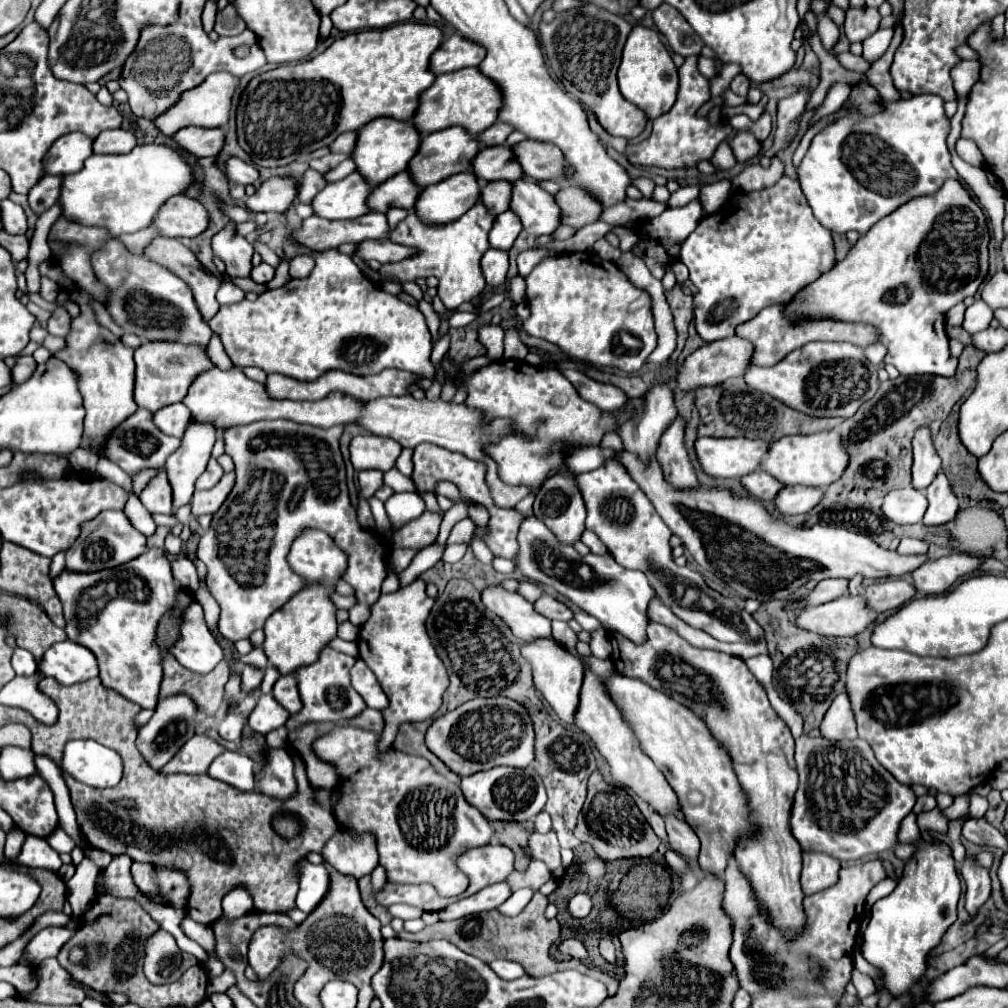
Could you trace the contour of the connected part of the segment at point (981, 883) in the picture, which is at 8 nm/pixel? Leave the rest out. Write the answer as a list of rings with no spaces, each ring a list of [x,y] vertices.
[[[966,856],[966,862],[962,866],[962,876],[966,880],[966,910],[974,918],[978,910],[984,906],[984,902],[990,898],[990,876],[988,870],[978,868],[974,864],[972,856]]]

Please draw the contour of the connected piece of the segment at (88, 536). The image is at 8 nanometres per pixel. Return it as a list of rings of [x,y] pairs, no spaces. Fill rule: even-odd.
[[[106,510],[96,516],[96,520],[88,520],[80,528],[78,540],[70,546],[66,568],[76,572],[96,572],[104,568],[120,566],[136,556],[140,556],[146,550],[146,536],[138,532],[128,516],[122,510]]]

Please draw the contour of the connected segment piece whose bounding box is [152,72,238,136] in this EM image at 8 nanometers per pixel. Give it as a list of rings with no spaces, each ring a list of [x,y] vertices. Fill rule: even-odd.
[[[218,72],[218,74],[210,74],[200,86],[186,90],[180,100],[168,108],[166,112],[162,112],[162,116],[154,118],[154,126],[164,134],[164,136],[174,136],[178,130],[188,128],[188,126],[200,126],[200,128],[220,128],[228,122],[228,114],[230,114],[230,98],[234,94],[234,88],[238,84],[238,78],[234,78],[232,74],[226,72]]]

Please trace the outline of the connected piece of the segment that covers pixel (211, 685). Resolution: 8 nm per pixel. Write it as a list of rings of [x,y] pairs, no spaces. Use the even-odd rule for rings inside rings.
[[[160,632],[156,634],[156,644],[162,650],[162,668],[164,668],[164,678],[160,684],[160,700],[166,696],[186,694],[192,700],[196,700],[196,708],[200,712],[214,716],[214,712],[222,706],[224,684],[228,680],[226,662],[218,664],[212,672],[198,676],[178,664],[178,660],[170,652],[174,642],[172,644],[160,642]]]

